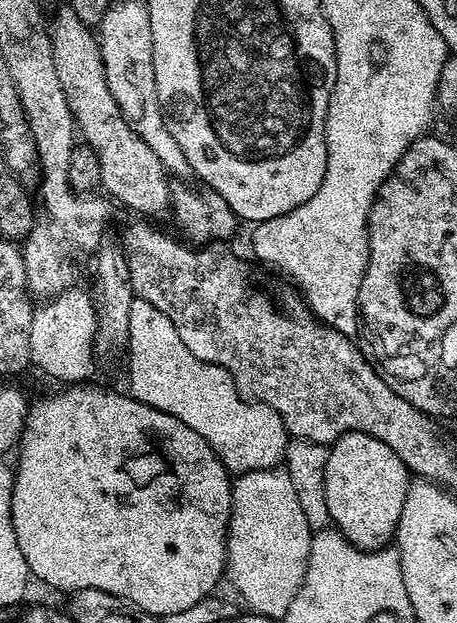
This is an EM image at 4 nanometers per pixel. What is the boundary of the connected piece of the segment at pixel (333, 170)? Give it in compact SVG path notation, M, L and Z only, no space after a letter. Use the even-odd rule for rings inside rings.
M349 63L347 73L337 73L333 87L341 87L341 95L339 99L329 99L335 103L327 105L327 173L323 185L319 185L311 201L303 201L303 205L291 209L291 213L271 217L252 228L254 257L262 259L269 267L278 267L291 282L297 283L298 289L305 294L304 302L309 310L326 327L350 337L359 331L357 298L369 260L369 210L383 181L395 170L403 153L430 130L433 109L438 106L439 81L415 81L413 97L411 89L399 89L397 83L393 83L393 75L395 71L379 67L379 63Z

